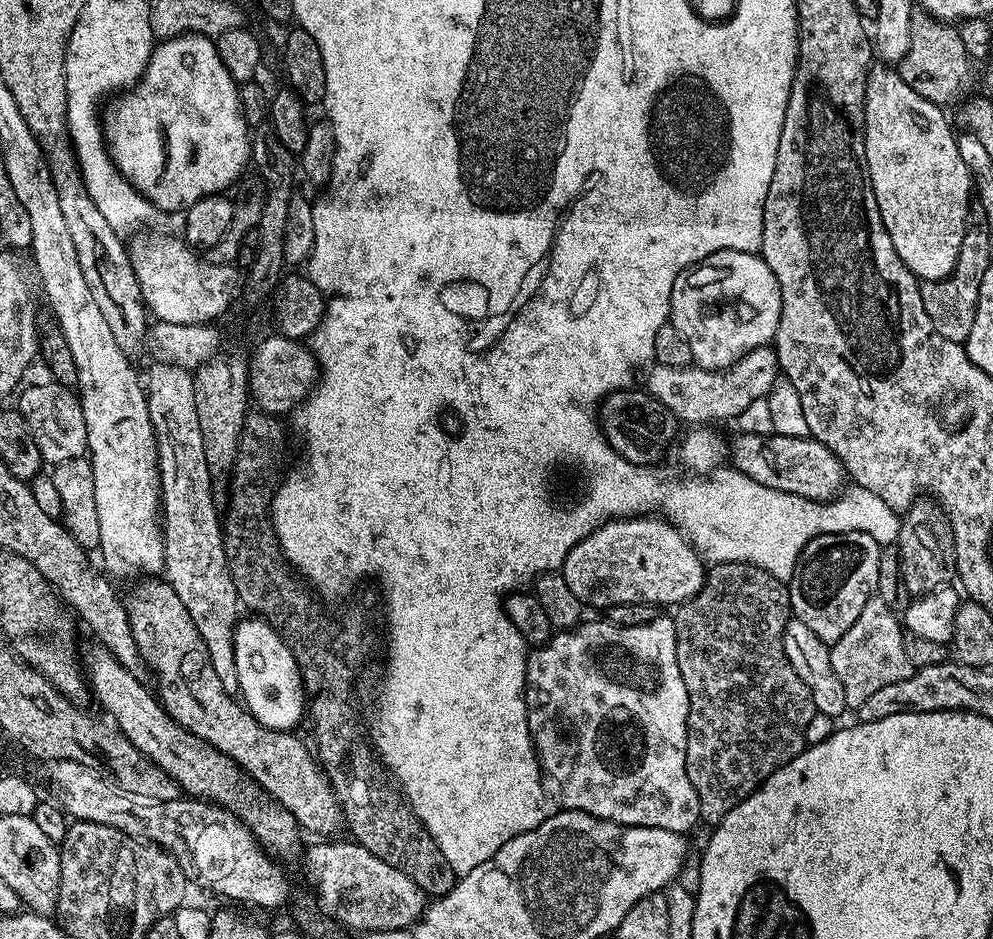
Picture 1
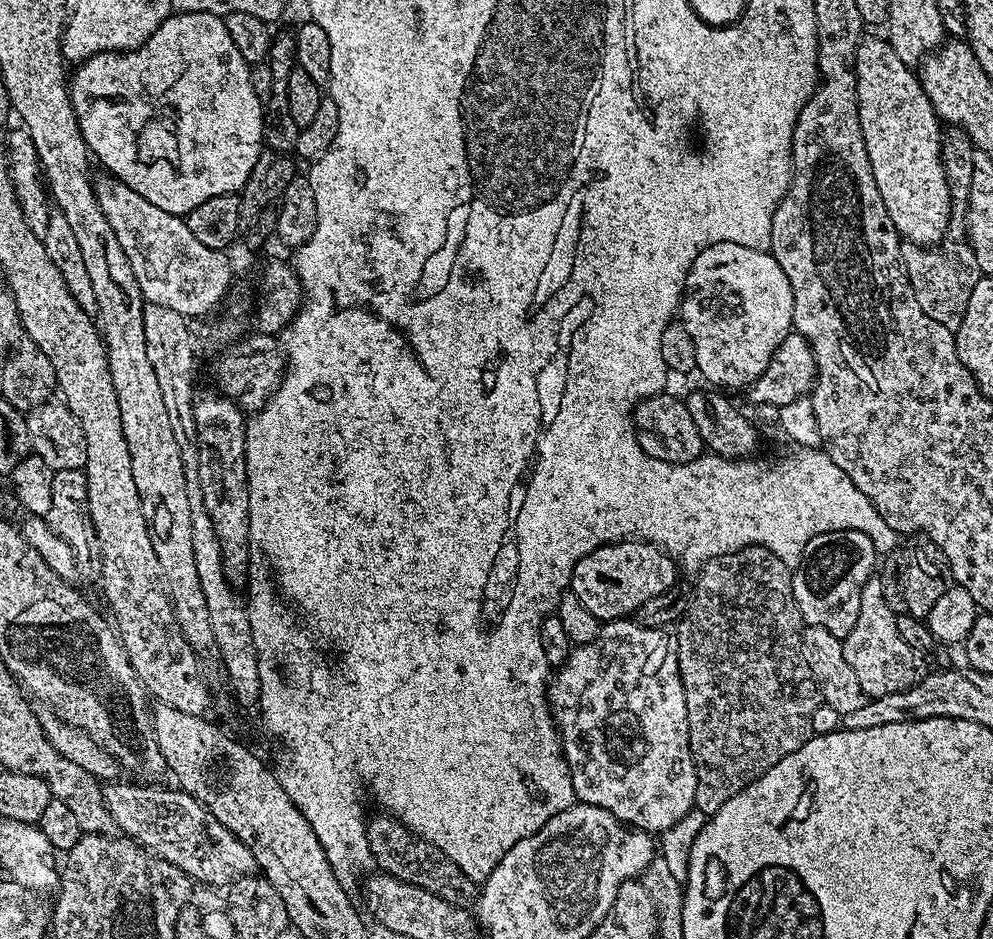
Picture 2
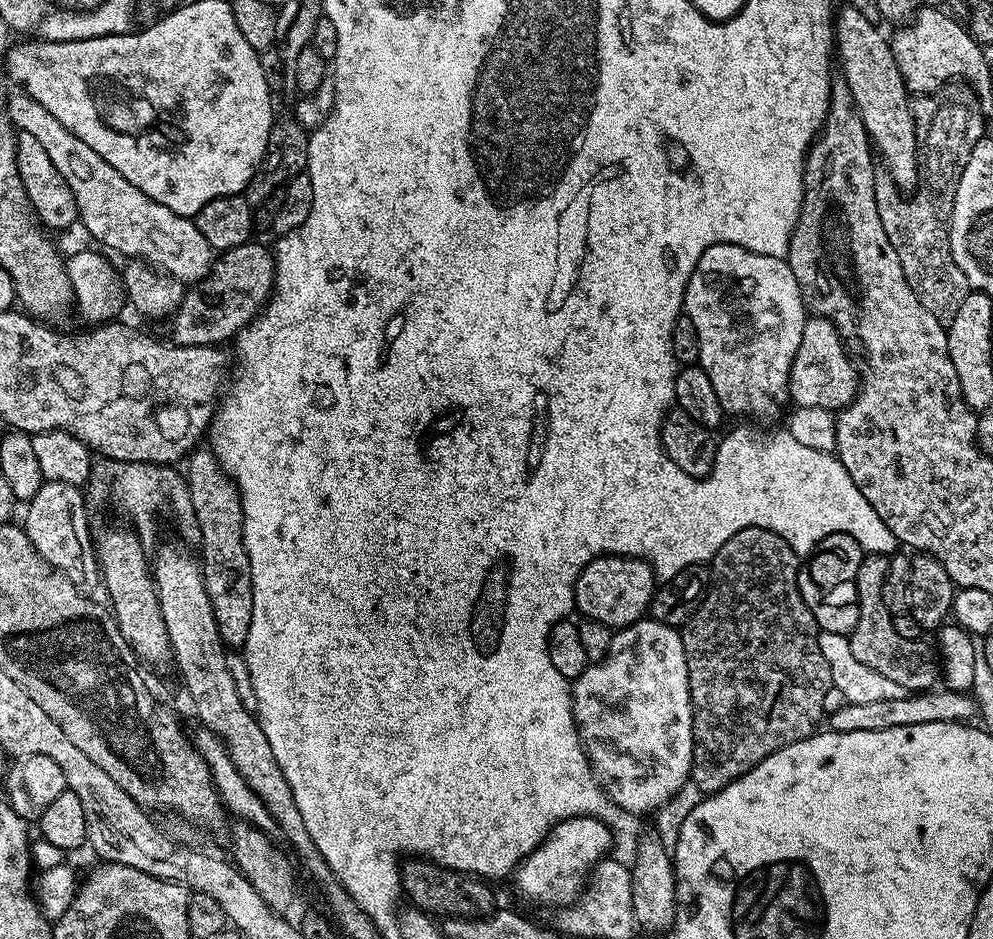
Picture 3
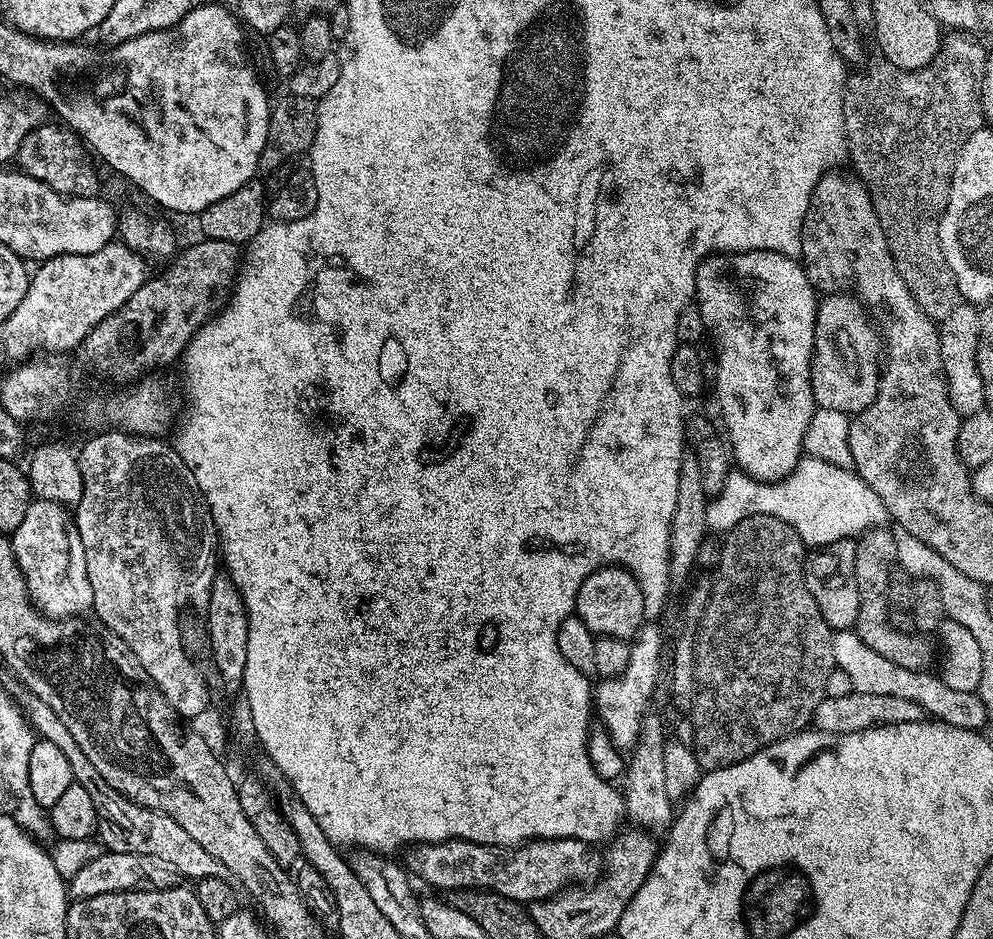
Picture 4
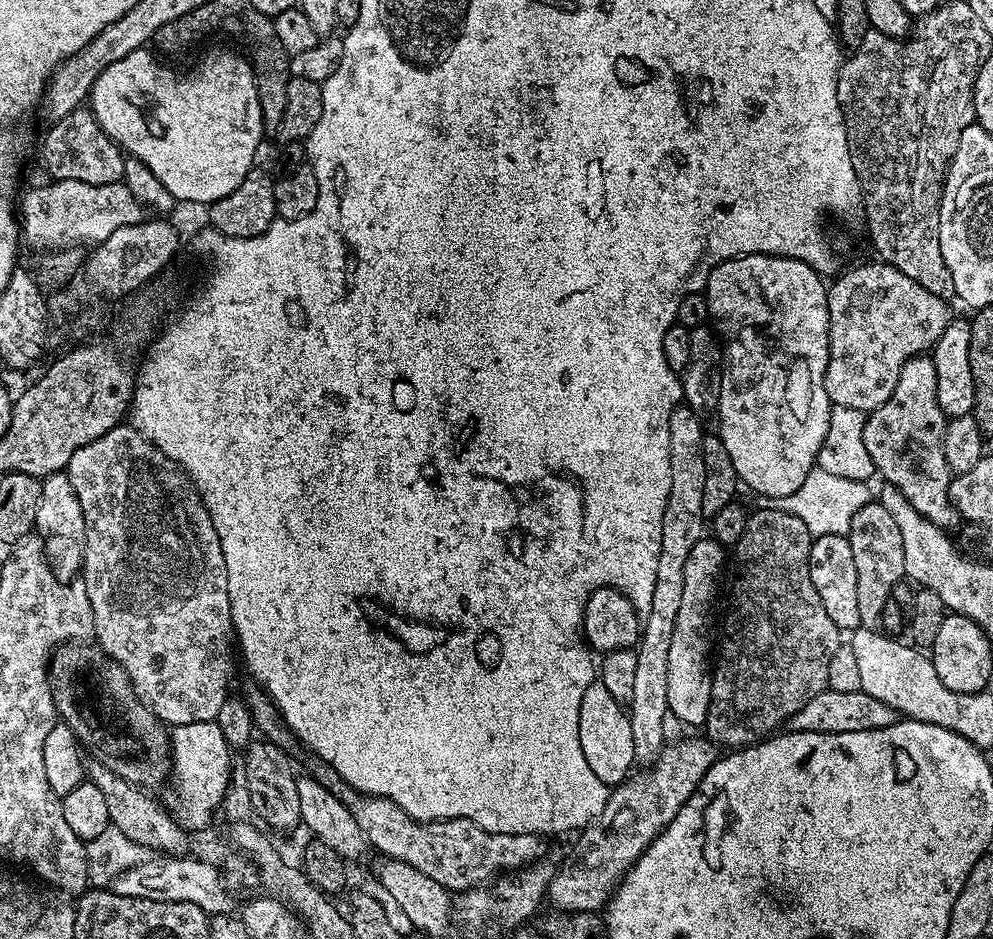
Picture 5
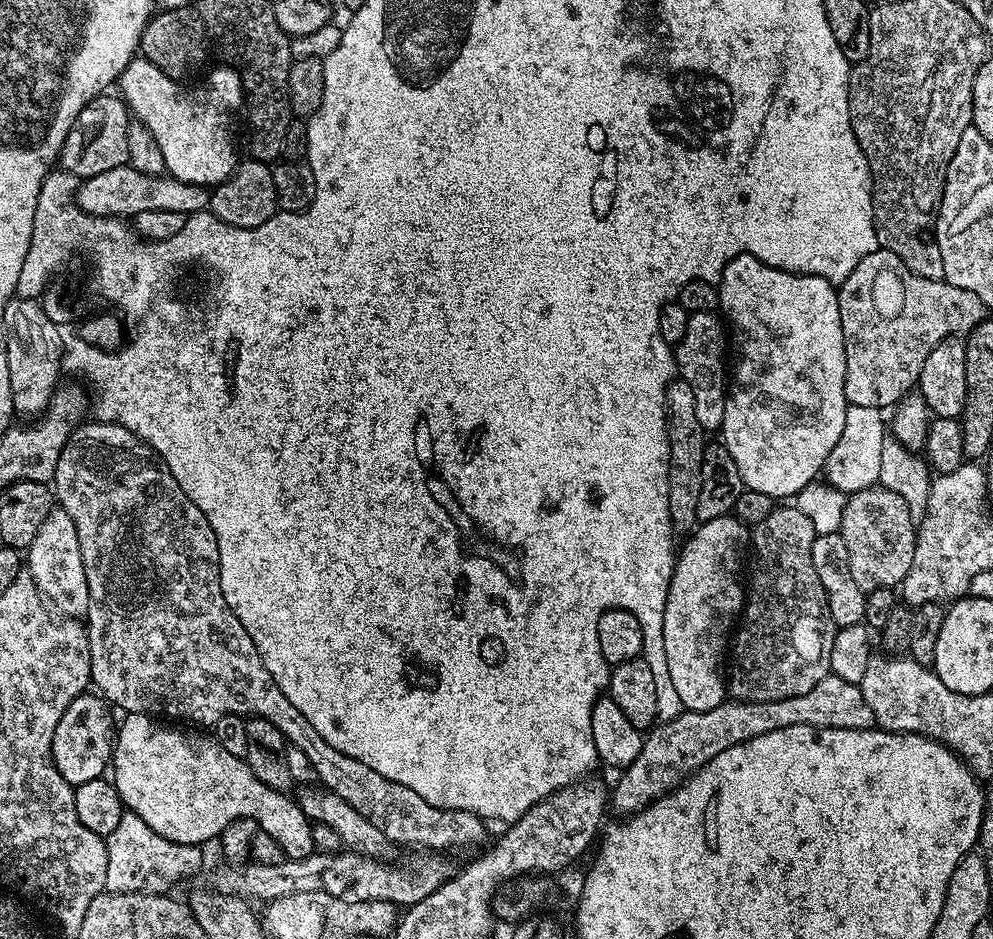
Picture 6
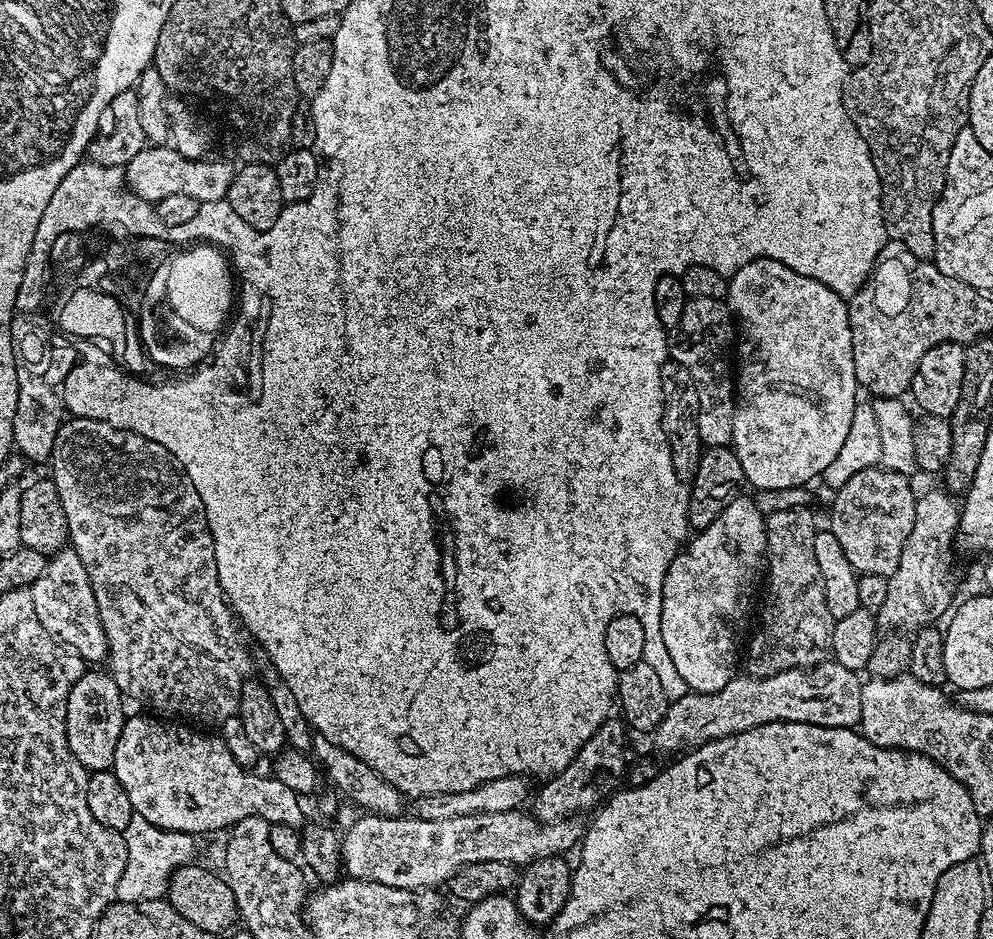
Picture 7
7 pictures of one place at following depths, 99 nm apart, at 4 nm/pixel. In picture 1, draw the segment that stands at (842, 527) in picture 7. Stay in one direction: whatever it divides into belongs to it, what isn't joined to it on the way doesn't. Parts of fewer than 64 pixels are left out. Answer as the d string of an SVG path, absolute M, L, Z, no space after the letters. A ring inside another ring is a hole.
M872 595L866 606L862 606L862 614L858 614L854 626L850 626L850 630L846 630L846 634L842 634L842 638L838 638L838 642L830 648L832 669L834 674L838 674L838 682L842 682L844 702L849 709L859 710L862 702L866 702L870 694L882 690L882 686L890 686L890 682L902 682L902 678L912 676L914 669L910 658L906 658L905 639L906 632L902 627L901 617L879 595Z

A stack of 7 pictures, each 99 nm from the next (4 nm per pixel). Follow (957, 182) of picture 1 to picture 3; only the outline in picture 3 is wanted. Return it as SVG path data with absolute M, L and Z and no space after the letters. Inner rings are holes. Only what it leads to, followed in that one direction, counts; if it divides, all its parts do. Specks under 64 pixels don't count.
M847 2L841 3L841 8L839 5L834 12L834 50L838 55L839 65L841 62L844 66L842 78L850 86L850 94L854 94L856 109L866 126L868 139L878 153L879 159L880 156L884 159L883 167L888 171L897 188L912 190L917 187L916 179L919 181L922 176L922 157L918 151L918 120L914 115L914 104L912 108L911 102L908 101L910 99L908 86L898 70L898 62L894 62L889 37L883 36L876 27L877 25L870 18L854 10L854 6L850 6Z

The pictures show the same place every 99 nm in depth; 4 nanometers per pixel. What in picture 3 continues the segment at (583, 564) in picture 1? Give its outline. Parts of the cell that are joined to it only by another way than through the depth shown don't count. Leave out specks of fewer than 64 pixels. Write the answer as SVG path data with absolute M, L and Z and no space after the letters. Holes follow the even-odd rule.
M599 556L594 558L580 571L580 577L576 583L575 607L581 617L602 622L606 627L619 630L632 624L635 620L645 619L649 611L649 604L655 595L658 581L654 569L646 561L636 560L633 556Z

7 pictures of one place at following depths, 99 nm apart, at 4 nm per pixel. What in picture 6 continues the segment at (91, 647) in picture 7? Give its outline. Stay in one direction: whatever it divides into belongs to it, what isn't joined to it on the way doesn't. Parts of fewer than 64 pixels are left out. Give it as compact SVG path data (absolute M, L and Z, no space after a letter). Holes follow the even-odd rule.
M53 507L42 522L34 542L26 549L26 572L57 613L65 612L63 615L68 618L87 617L90 594L86 586L86 566L82 566L82 546L78 546L74 518L70 518L64 508Z

